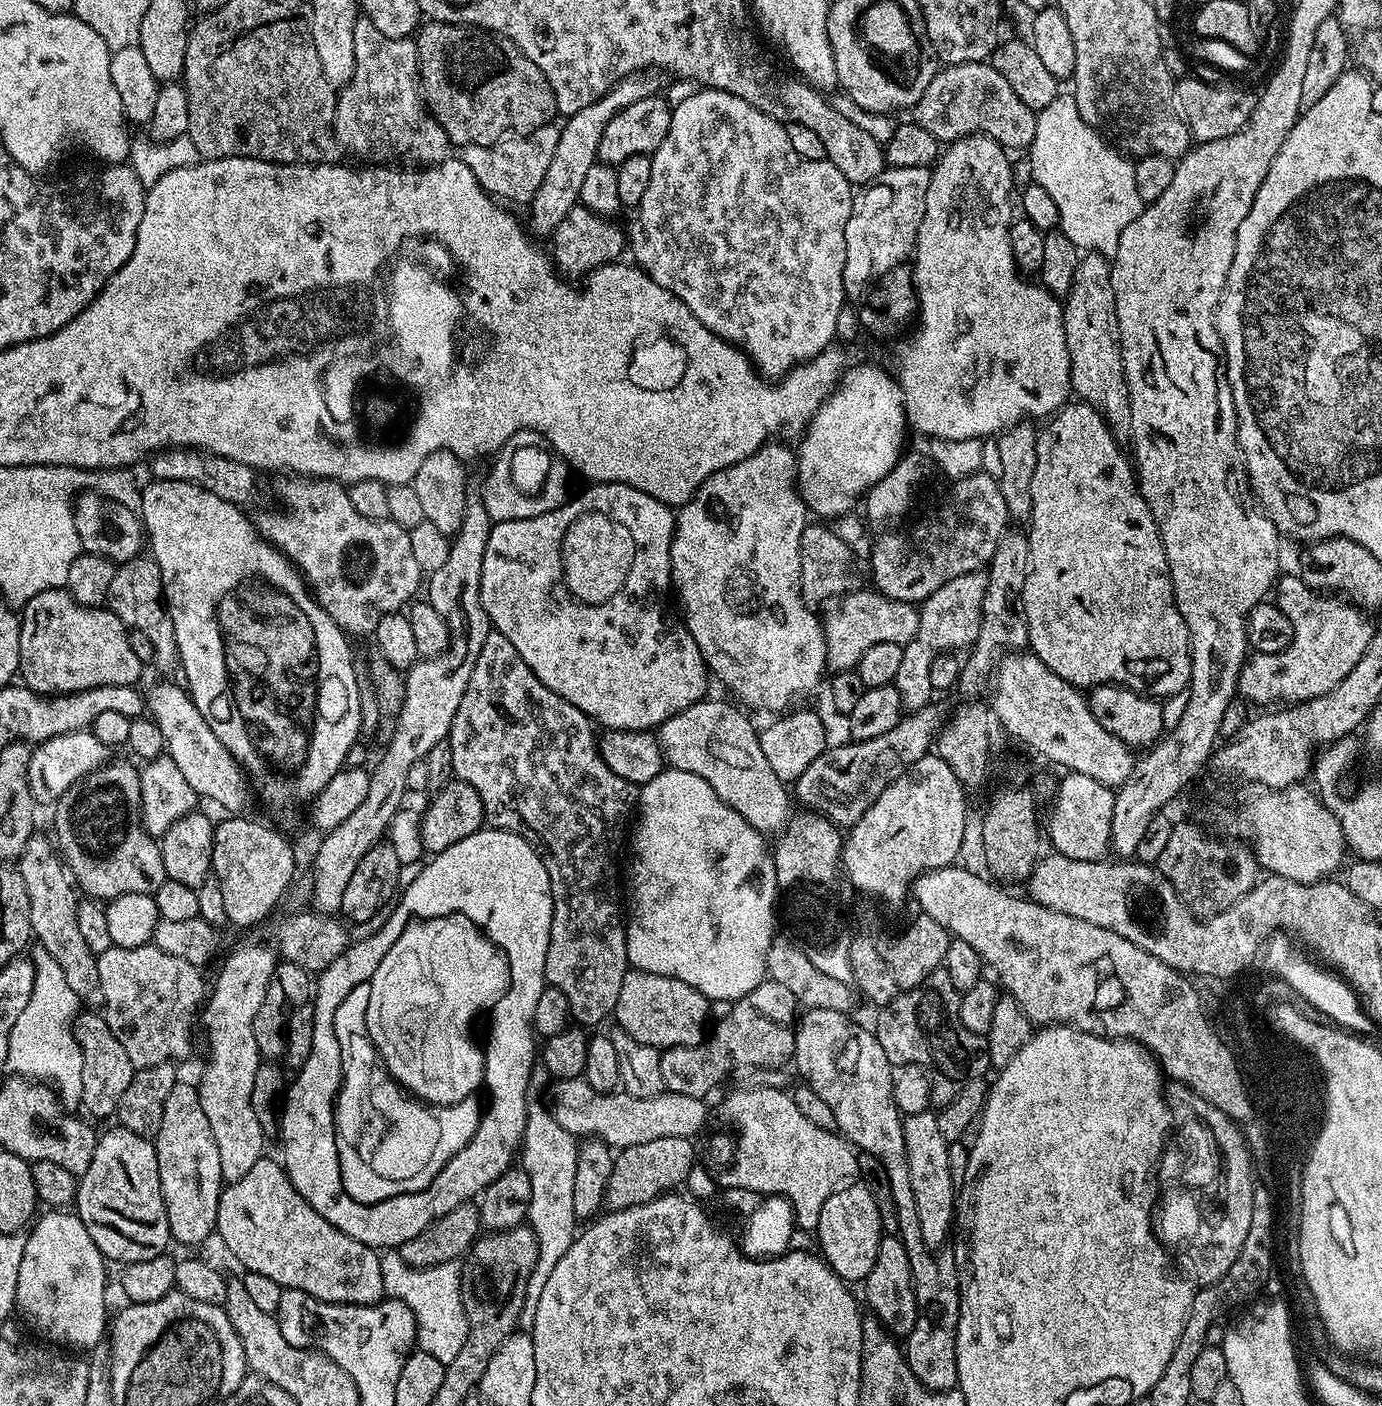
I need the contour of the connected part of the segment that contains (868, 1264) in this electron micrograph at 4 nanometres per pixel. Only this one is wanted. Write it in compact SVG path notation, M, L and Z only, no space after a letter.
M859 1182L846 1186L846 1190L838 1190L838 1194L830 1194L830 1198L826 1198L826 1206L822 1206L822 1218L818 1218L814 1235L818 1241L819 1255L831 1266L834 1274L838 1274L845 1282L864 1281L870 1274L870 1270L874 1270L882 1235L878 1206L874 1206L874 1194L870 1194L868 1187Z

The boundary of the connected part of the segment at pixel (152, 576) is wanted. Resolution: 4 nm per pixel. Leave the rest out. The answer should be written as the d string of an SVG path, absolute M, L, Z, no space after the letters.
M141 554L124 564L117 565L110 590L106 598L109 611L113 612L124 626L131 631L143 632L154 646L155 658L152 666L162 675L168 676L179 669L179 652L177 650L176 631L167 615L163 599L164 583L161 568L152 557Z

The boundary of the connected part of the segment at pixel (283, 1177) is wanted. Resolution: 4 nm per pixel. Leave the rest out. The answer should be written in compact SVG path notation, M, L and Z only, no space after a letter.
M262 1158L254 1162L254 1166L238 1182L223 1185L218 1202L218 1218L215 1235L232 1251L232 1256L241 1264L241 1269L258 1274L266 1274L266 1278L274 1278L281 1288L302 1290L322 1302L331 1304L378 1304L385 1299L382 1286L381 1253L375 1248L366 1246L350 1234L342 1234L290 1182L283 1163L279 1159Z

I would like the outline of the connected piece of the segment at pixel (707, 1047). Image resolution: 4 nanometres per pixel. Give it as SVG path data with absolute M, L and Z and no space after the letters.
M765 978L750 994L740 1000L733 1001L733 1010L722 1021L718 1021L711 1029L705 1043L694 1046L674 1046L665 1048L660 1053L662 1062L662 1082L665 1089L674 1094L686 1094L690 1098L708 1098L708 1095L727 1078L731 1072L739 1068L760 1068L759 1070L776 1070L793 1059L796 1054L796 1029L798 1005L794 994L786 990L786 986L778 986L778 982Z

